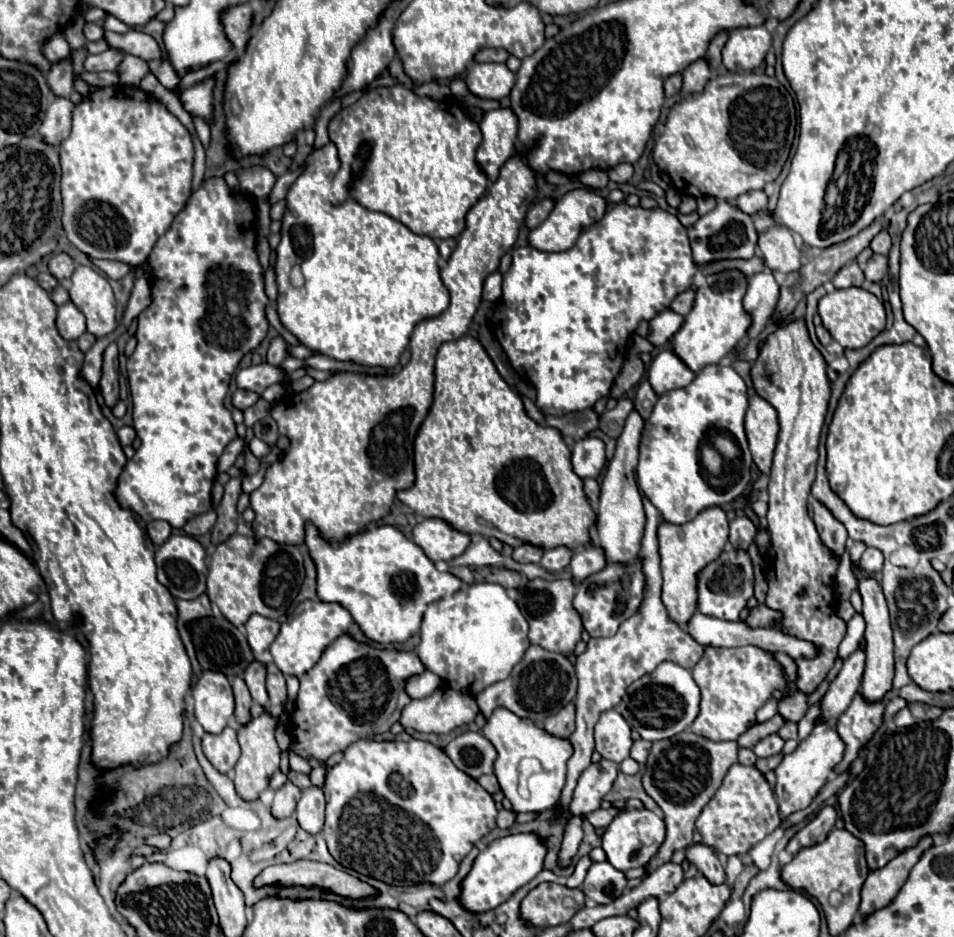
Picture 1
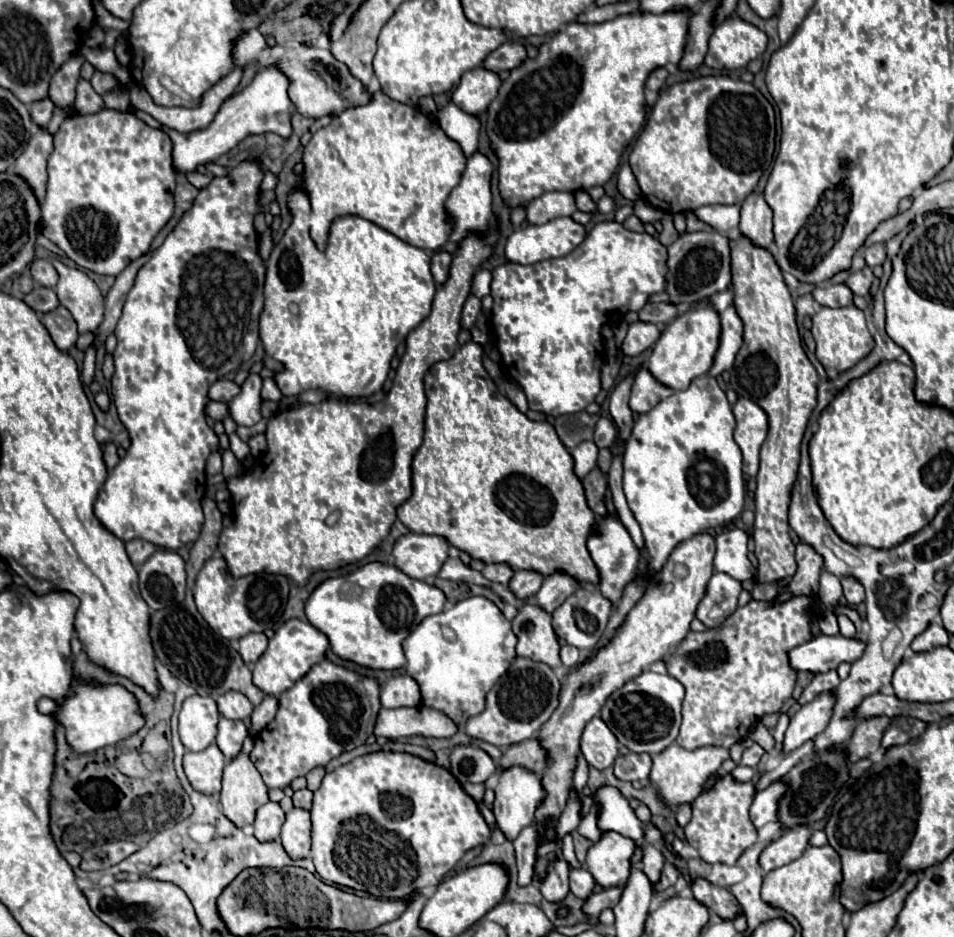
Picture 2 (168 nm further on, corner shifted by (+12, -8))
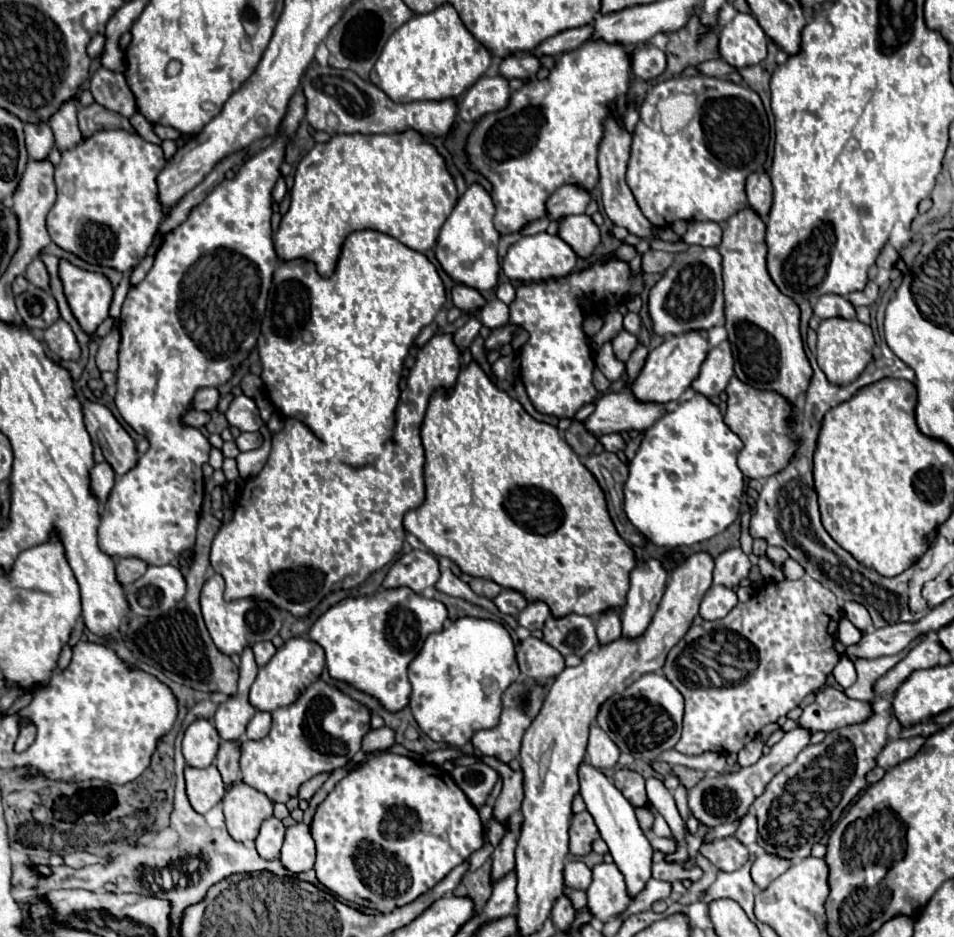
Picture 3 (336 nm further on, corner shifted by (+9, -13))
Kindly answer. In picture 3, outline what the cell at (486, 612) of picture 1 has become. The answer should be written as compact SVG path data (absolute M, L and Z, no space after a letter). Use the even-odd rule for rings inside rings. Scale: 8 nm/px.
M461 617L439 633L431 633L409 665L409 705L423 733L433 741L463 747L479 729L495 727L501 695L519 677L515 645L509 631L491 619Z

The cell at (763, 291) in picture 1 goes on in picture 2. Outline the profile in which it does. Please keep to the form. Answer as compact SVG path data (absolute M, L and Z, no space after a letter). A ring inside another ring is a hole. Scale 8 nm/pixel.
M730 306L726 312L720 316L720 344L714 356L714 364L710 368L710 376L718 376L724 370L732 368L736 352L740 350L740 340L742 340L742 324L740 318L736 316L734 308Z

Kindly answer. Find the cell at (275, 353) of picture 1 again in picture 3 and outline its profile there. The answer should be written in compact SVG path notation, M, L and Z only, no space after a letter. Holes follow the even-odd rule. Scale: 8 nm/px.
M239 395L231 401L229 409L225 411L229 425L237 427L239 431L257 431L261 427L261 417L255 401L247 395Z

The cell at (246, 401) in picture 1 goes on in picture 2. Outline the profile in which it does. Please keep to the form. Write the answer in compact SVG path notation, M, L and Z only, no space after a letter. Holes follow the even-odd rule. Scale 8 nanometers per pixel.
M208 402L206 408L204 408L204 412L206 412L206 416L210 416L214 420L222 420L228 414L228 406L220 404L220 402Z

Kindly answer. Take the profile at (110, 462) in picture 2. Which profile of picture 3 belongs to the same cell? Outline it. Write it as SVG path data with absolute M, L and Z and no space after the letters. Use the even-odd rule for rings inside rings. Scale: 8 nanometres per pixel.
M97 463L91 469L91 491L93 495L103 503L109 497L109 491L113 487L115 473L111 473L111 465L107 463Z

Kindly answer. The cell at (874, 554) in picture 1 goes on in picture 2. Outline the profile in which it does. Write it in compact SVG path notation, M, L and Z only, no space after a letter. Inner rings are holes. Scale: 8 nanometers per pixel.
M844 578L842 580L842 588L844 588L844 598L846 598L848 606L854 608L860 602L864 602L864 588L860 588L860 584L856 584L856 580Z

